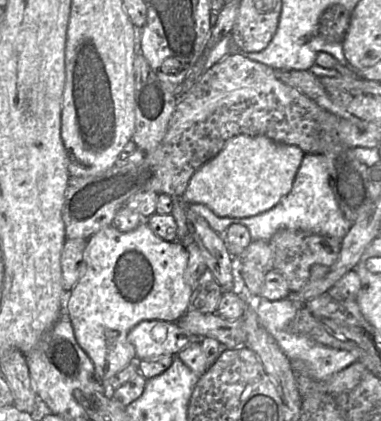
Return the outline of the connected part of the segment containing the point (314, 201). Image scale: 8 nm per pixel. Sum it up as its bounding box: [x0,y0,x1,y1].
[189,153,353,242]

